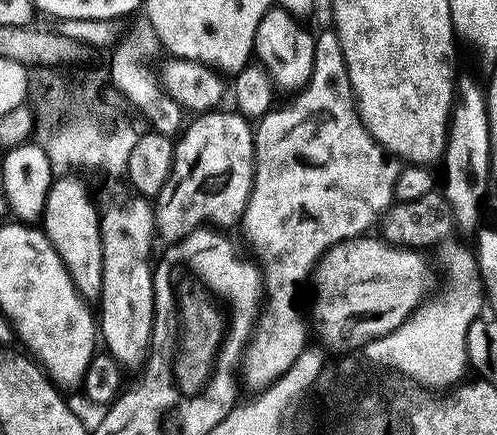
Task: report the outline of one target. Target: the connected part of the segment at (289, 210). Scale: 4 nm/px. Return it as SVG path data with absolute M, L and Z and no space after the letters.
M318 32L316 34L315 63L311 71L311 79L307 82L304 89L300 90L296 95L290 96L293 98L290 99L289 105L278 104L276 107L270 109L264 117L256 122L255 132L253 134L253 163L255 166L253 171L253 194L250 195L249 202L245 208L243 226L245 225L245 237L253 244L253 249L257 252L258 257L256 257L256 260L263 270L263 293L265 296L263 312L258 316L254 333L243 358L243 381L244 384L246 381L253 388L253 391L266 389L267 386L279 380L289 370L291 363L295 363L295 359L299 359L299 355L305 352L307 346L310 344L310 322L307 320L307 317L307 322L305 322L305 317L301 314L300 307L297 306L297 292L300 291L301 284L308 277L310 280L311 274L318 268L318 262L321 261L329 249L368 234L372 230L369 228L373 224L374 228L384 218L385 213L389 210L389 206L394 204L395 198L393 192L395 191L395 183L397 182L397 176L402 171L402 166L377 144L377 140L369 134L367 127L361 122L361 114L357 112L357 98L353 96L353 88L349 82L349 72L347 71L347 63L343 59L341 44L339 43L336 32L328 32L321 34Z

